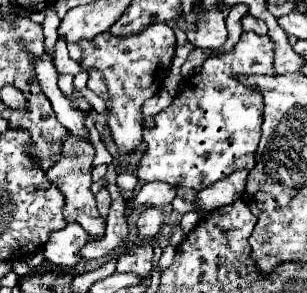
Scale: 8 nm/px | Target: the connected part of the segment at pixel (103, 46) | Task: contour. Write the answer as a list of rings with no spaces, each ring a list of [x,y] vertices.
[[[152,24],[148,30],[124,38],[116,38],[110,32],[104,32],[92,40],[78,44],[68,44],[70,56],[86,70],[98,68],[110,92],[108,106],[108,126],[112,130],[112,140],[120,152],[132,152],[142,142],[142,104],[152,94],[162,88],[162,80],[168,74],[168,68],[174,58],[176,36],[168,24]]]

